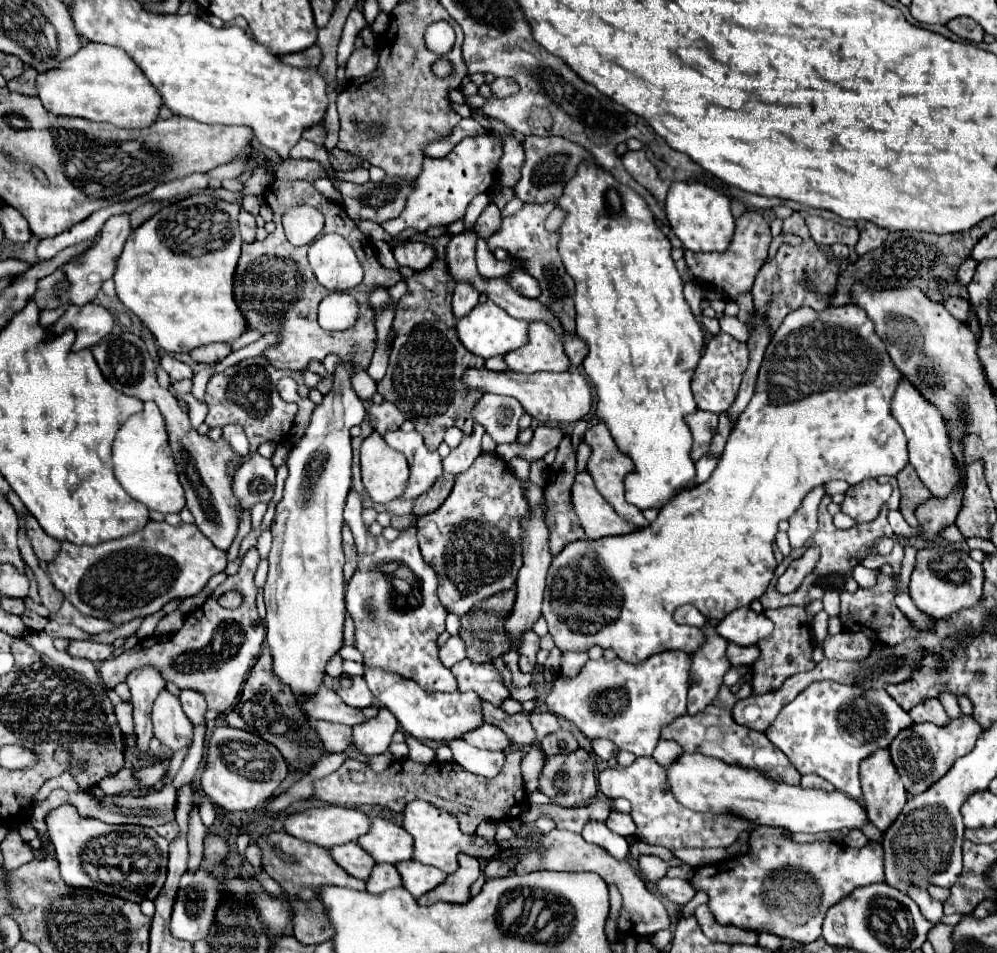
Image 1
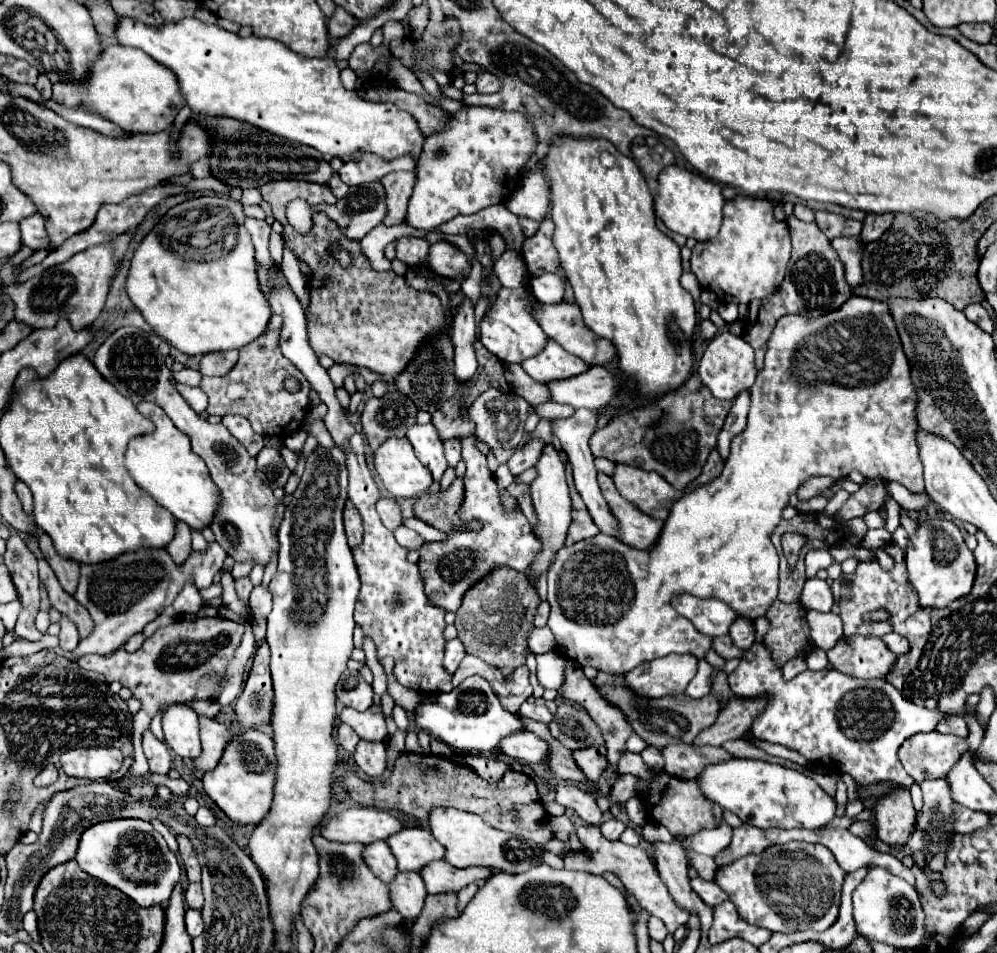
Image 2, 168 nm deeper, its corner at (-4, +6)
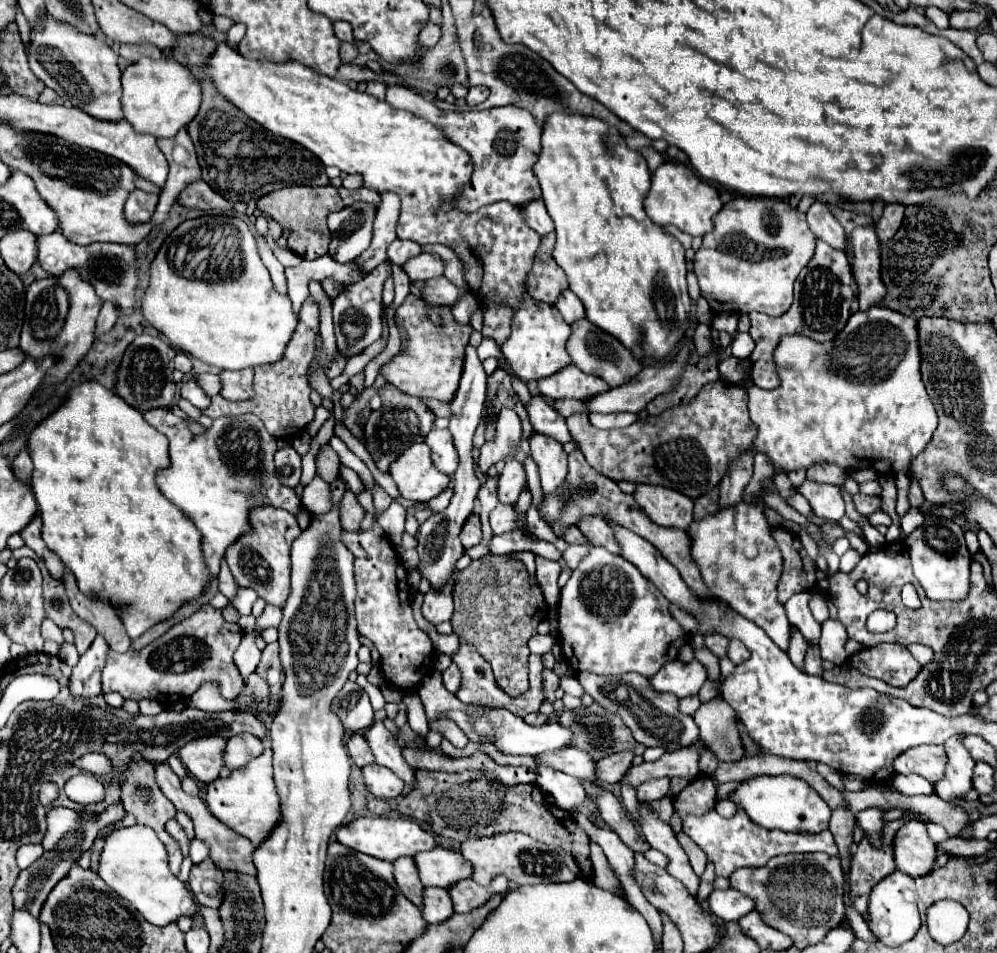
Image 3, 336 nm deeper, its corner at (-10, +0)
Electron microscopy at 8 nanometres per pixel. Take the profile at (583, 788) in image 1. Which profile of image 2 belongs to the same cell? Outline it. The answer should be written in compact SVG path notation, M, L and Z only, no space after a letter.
M593 746L593 748L583 748L583 750L577 750L573 752L573 758L577 758L577 764L579 768L583 768L583 774L591 780L591 782L597 782L597 778L609 768L609 760L605 756L605 746Z

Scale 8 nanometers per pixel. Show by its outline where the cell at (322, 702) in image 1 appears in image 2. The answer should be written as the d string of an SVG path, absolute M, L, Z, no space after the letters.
M373 704L365 712L353 712L351 708L343 708L339 714L339 720L349 724L361 740L367 742L383 742L387 738L387 728L385 728L385 714L381 706Z

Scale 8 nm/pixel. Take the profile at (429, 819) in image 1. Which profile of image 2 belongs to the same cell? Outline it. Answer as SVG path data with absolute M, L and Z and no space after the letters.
M439 808L433 810L429 816L429 826L437 842L441 842L447 850L445 860L455 868L469 868L469 866L489 866L493 870L501 870L507 874L521 874L537 864L549 864L551 868L563 868L561 856L545 850L539 844L533 844L517 834L509 834L497 830L483 822L477 814L455 810L455 808Z

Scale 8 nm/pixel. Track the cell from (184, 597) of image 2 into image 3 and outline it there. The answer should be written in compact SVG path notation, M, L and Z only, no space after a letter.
M149 410L143 414L143 418L161 434L167 436L169 440L169 458L171 466L157 470L155 482L159 490L173 502L191 522L193 526L201 532L201 550L203 550L203 560L205 566L215 578L219 574L219 564L221 558L231 542L235 542L243 532L249 530L249 510L255 504L271 504L277 508L283 508L291 514L297 514L301 508L301 498L287 486L279 484L277 474L275 474L275 464L273 464L273 454L277 452L277 440L265 430L263 422L253 416L253 414L243 414L243 416L223 416L217 418L207 430L205 436L193 436L185 424L183 418L177 418L171 410Z

